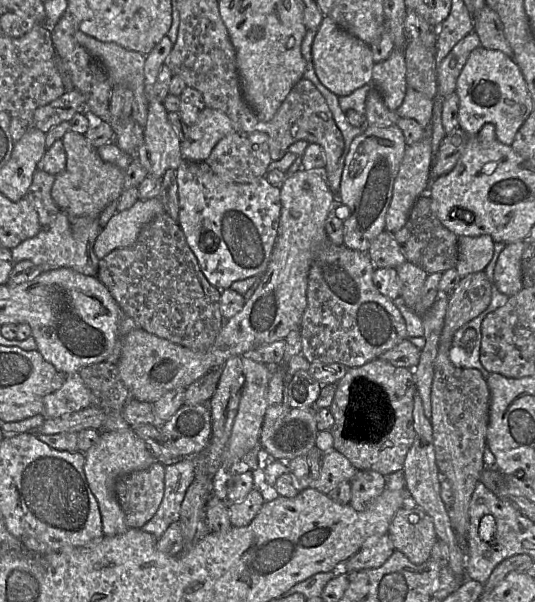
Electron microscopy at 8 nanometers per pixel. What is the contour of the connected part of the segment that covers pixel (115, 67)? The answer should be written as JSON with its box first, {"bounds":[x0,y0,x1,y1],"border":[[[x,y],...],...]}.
{"bounds":[75,29,148,128],"border":[[[79,29],[75,38],[103,67],[113,86],[124,85],[132,90],[134,95],[132,117],[144,128],[148,117],[144,78],[146,55],[128,50],[114,42],[100,41]]]}

